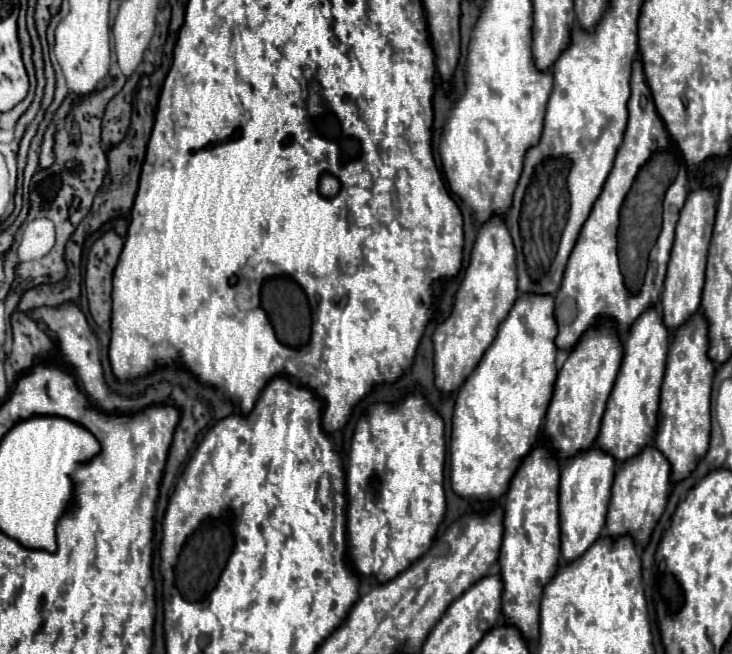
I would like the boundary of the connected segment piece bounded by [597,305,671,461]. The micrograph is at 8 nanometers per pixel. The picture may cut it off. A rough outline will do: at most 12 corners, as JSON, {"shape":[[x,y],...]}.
{"shape":[[657,305],[625,335],[597,447],[653,441],[671,331]]}

